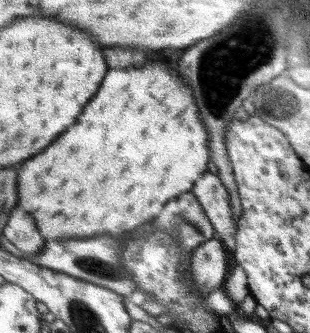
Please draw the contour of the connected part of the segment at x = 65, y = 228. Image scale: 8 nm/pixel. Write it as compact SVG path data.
M159 61L147 63L141 69L113 69L111 75L107 75L107 83L103 83L103 91L95 95L95 103L91 103L91 107L87 107L87 111L79 115L79 125L89 127L71 127L71 131L67 131L67 135L63 135L59 143L51 143L51 147L47 147L43 155L37 155L35 159L23 163L17 175L16 207L33 215L44 241L111 235L127 244L131 235L119 235L125 233L125 221L127 231L131 233L139 231L141 227L161 231L152 226L161 214L163 205L173 197L177 198L179 194L193 189L198 179L206 173L209 163L207 133L203 121L199 119L193 91L189 87L177 87L175 81L177 73L169 65Z

